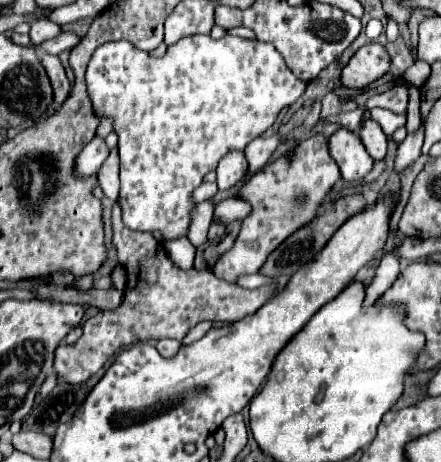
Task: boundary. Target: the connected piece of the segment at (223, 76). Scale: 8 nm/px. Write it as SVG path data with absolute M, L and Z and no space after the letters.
M186 36L184 40L178 40L174 46L170 46L162 58L152 58L148 52L142 52L142 50L134 48L126 40L106 42L100 48L96 48L96 52L94 52L94 56L88 64L86 84L88 84L88 94L94 102L96 114L100 118L106 118L106 116L114 118L114 132L118 134L118 148L120 148L120 196L118 196L118 206L122 210L122 222L130 230L160 232L162 242L170 242L170 240L176 240L176 238L182 238L182 236L188 234L188 228L190 228L190 222L192 222L190 212L196 206L194 200L192 200L192 192L202 184L202 178L208 172L216 170L220 158L226 156L232 150L244 150L248 142L252 142L254 138L264 134L276 122L278 112L284 106L294 104L306 90L306 84L302 80L298 80L288 70L282 56L276 52L276 48L272 44L266 44L266 42L260 42L260 40L244 40L244 38L238 38L238 36L224 36L220 40L214 40L210 36Z

